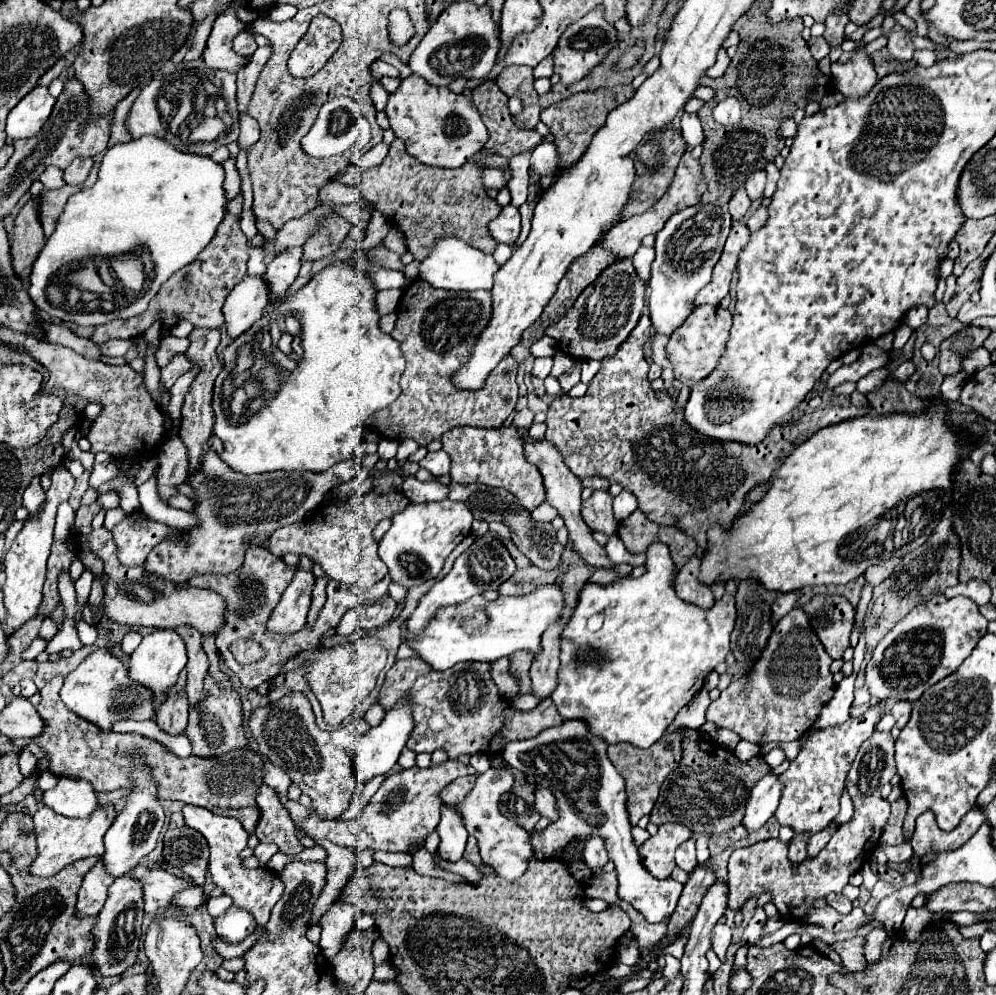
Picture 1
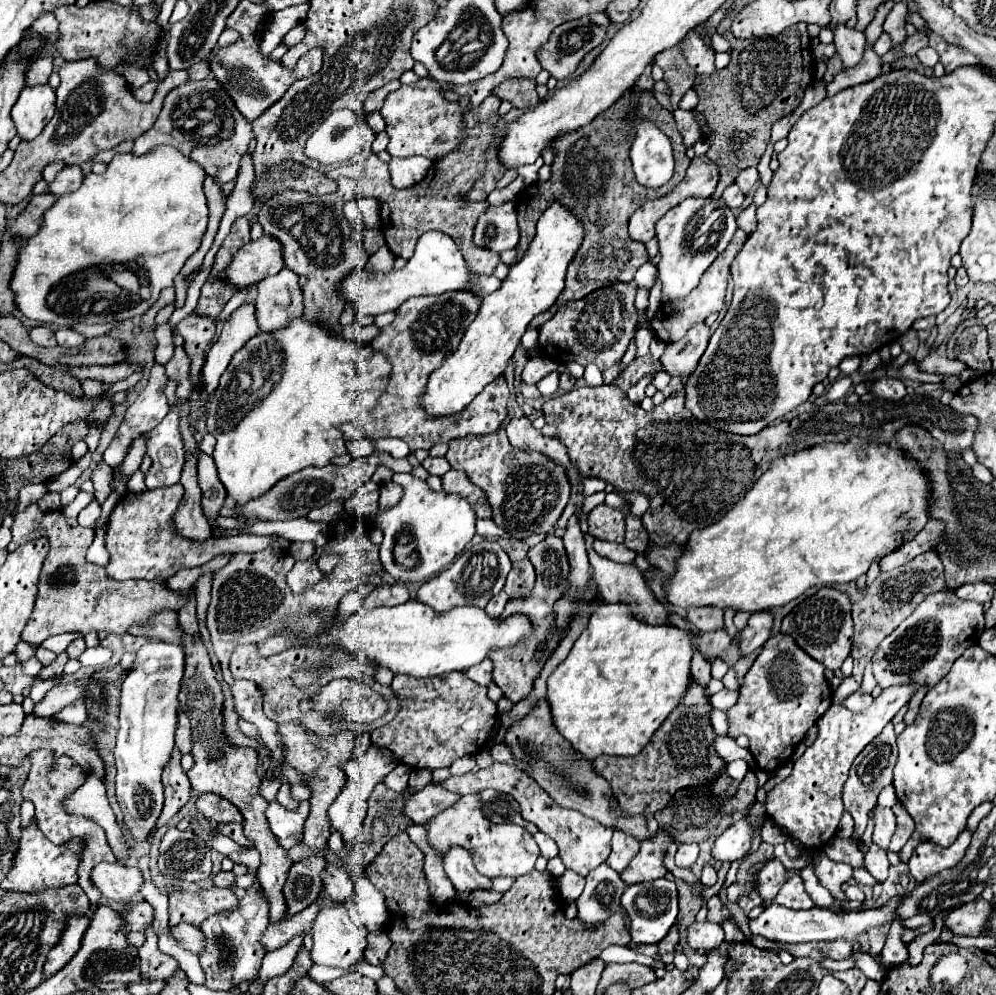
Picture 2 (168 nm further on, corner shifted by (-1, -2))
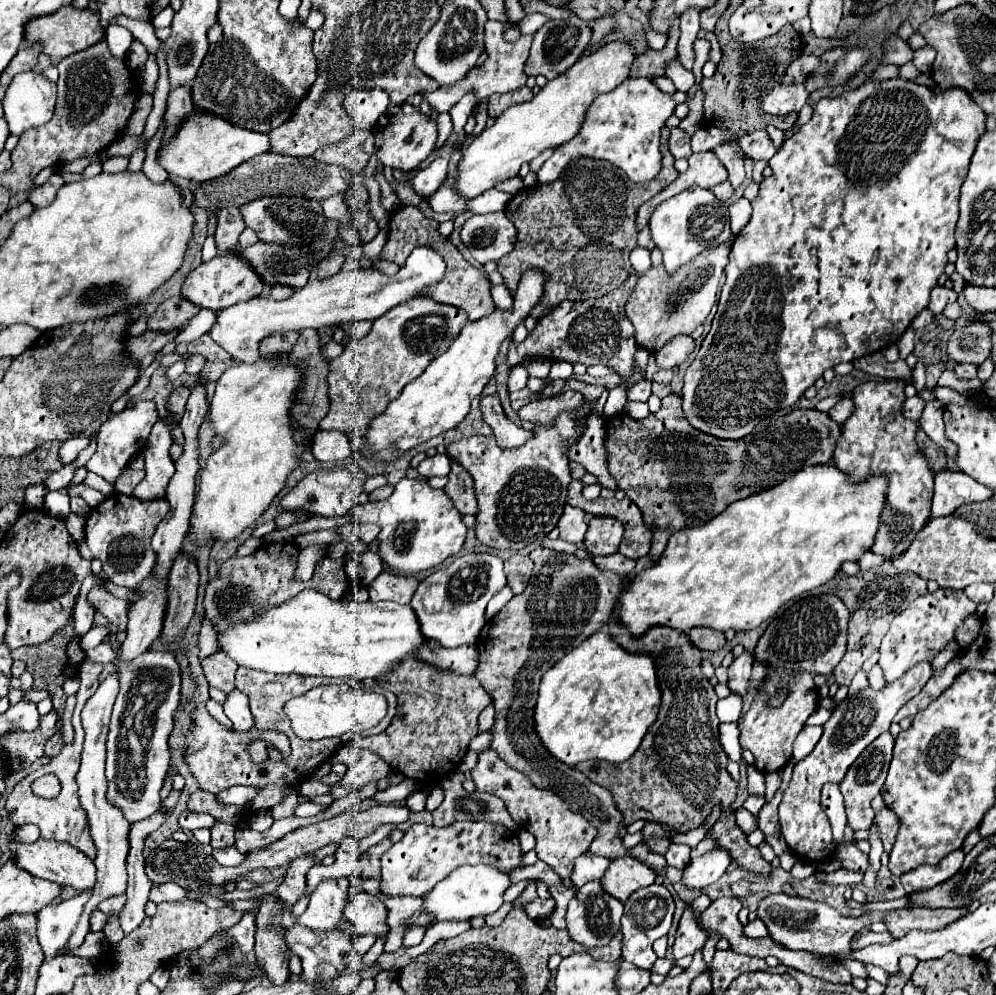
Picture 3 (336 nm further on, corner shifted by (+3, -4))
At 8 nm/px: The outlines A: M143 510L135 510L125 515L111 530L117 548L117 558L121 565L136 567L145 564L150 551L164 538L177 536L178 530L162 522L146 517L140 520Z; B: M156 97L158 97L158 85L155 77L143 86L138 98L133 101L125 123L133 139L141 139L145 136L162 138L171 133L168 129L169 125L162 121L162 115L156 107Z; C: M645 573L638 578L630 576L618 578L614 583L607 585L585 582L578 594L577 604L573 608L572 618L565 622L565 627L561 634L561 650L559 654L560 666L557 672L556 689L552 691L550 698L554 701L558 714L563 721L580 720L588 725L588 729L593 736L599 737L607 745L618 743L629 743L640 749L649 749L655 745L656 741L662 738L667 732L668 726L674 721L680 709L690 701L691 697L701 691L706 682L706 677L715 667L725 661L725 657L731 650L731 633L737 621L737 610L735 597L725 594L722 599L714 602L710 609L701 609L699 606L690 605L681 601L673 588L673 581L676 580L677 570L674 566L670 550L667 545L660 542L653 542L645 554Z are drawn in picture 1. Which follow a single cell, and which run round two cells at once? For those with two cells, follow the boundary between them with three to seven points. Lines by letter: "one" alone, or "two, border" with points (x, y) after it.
A: one
B: one
C: one

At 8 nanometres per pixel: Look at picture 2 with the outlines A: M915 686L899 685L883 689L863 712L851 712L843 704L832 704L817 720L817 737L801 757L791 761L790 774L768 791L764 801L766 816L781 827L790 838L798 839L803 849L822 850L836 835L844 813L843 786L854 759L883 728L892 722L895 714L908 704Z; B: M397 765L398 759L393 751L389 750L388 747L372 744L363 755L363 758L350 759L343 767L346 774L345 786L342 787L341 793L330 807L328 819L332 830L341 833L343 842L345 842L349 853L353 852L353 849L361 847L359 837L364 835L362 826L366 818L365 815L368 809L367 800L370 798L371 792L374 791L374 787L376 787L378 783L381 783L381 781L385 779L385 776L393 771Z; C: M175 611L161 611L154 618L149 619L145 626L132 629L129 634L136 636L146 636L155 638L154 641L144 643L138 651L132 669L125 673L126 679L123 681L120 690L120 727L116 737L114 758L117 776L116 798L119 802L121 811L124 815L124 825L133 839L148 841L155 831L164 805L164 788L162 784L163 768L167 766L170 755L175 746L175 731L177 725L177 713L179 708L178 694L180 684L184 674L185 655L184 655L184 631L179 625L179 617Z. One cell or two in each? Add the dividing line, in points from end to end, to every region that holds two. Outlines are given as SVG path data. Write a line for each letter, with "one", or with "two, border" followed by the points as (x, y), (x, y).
A: one
B: one
C: two, border (156, 640), (163, 640), (182, 647)

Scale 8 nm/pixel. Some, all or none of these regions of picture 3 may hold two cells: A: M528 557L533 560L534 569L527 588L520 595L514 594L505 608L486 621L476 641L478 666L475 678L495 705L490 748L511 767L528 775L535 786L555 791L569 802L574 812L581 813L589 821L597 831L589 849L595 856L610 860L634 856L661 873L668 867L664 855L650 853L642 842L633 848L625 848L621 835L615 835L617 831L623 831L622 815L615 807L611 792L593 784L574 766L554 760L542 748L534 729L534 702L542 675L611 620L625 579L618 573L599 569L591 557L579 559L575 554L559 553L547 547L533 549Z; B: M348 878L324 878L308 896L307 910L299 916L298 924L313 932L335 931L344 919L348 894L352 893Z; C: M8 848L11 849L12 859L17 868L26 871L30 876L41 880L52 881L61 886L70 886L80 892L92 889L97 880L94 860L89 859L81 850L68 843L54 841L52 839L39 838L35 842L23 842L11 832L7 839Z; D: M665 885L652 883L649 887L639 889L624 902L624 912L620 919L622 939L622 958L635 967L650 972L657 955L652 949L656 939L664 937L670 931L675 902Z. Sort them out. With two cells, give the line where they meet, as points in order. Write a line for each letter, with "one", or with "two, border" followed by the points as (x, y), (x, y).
A: one
B: one
C: one
D: one

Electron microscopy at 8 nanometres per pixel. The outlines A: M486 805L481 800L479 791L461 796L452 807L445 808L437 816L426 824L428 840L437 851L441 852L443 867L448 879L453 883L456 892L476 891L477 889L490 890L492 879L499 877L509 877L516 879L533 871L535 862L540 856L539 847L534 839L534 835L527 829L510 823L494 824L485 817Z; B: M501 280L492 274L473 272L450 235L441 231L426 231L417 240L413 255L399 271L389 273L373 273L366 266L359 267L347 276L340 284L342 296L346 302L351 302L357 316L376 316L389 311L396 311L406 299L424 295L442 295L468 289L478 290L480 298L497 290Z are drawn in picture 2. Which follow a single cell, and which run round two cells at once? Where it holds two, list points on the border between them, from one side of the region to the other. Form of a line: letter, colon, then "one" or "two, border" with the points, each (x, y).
A: two, border (444, 854), (452, 844), (463, 846), (471, 855), (474, 867), (491, 879)
B: one

